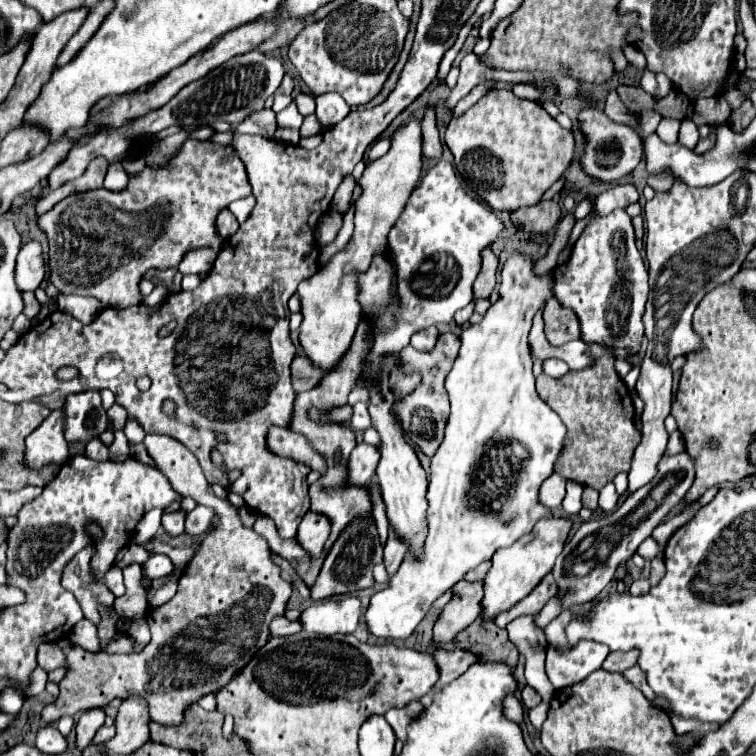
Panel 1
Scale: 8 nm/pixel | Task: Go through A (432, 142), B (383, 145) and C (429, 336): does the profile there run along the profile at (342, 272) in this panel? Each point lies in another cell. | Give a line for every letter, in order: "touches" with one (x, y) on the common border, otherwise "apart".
A: touches (422, 138)
B: touches (386, 152)
C: apart

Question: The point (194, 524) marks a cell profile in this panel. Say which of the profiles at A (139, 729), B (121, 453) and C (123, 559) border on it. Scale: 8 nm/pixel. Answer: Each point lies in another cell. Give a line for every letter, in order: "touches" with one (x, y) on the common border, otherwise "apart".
A: apart
B: apart
C: apart

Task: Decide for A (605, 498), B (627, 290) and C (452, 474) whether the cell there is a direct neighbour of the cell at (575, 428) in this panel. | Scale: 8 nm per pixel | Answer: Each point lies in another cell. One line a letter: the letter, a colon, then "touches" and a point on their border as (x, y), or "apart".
A: touches (605, 484)
B: touches (604, 346)
C: touches (558, 415)

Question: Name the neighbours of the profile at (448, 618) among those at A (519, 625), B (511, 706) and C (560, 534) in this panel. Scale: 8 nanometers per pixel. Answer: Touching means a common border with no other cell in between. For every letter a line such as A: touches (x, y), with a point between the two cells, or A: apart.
A: apart
B: apart
C: touches (482, 598)

